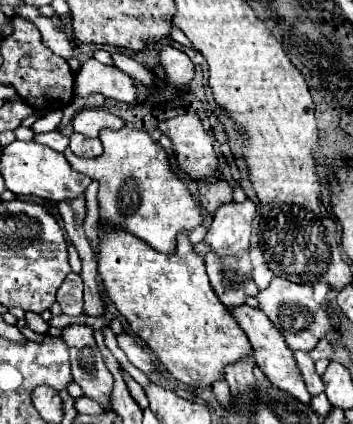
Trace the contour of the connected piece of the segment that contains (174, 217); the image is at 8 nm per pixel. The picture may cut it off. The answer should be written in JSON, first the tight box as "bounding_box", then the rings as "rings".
{"bounding_box":[65,126,202,254],"rings":[[[124,126],[124,130],[100,132],[104,152],[96,160],[82,160],[68,147],[65,158],[72,162],[74,170],[88,174],[100,184],[100,224],[104,228],[122,228],[142,242],[150,244],[162,254],[176,252],[176,238],[180,232],[192,232],[202,224],[202,208],[196,206],[186,184],[174,174],[166,150],[152,140],[144,130]]]}

